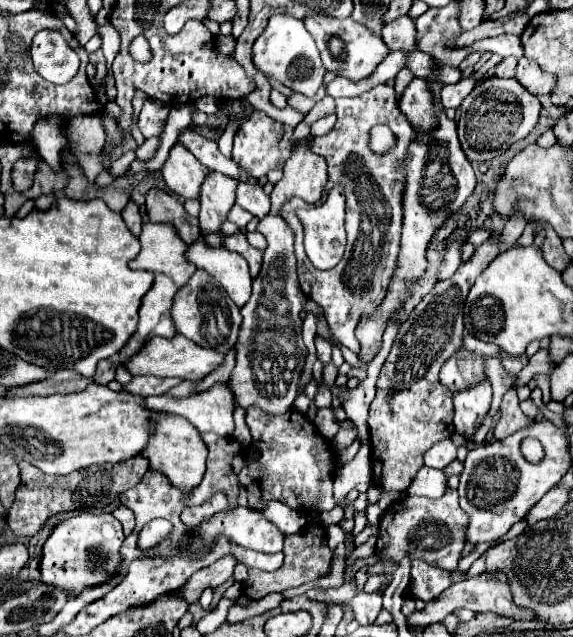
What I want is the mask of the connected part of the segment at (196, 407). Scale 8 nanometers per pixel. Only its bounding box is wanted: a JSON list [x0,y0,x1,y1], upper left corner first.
[146,382,234,436]

